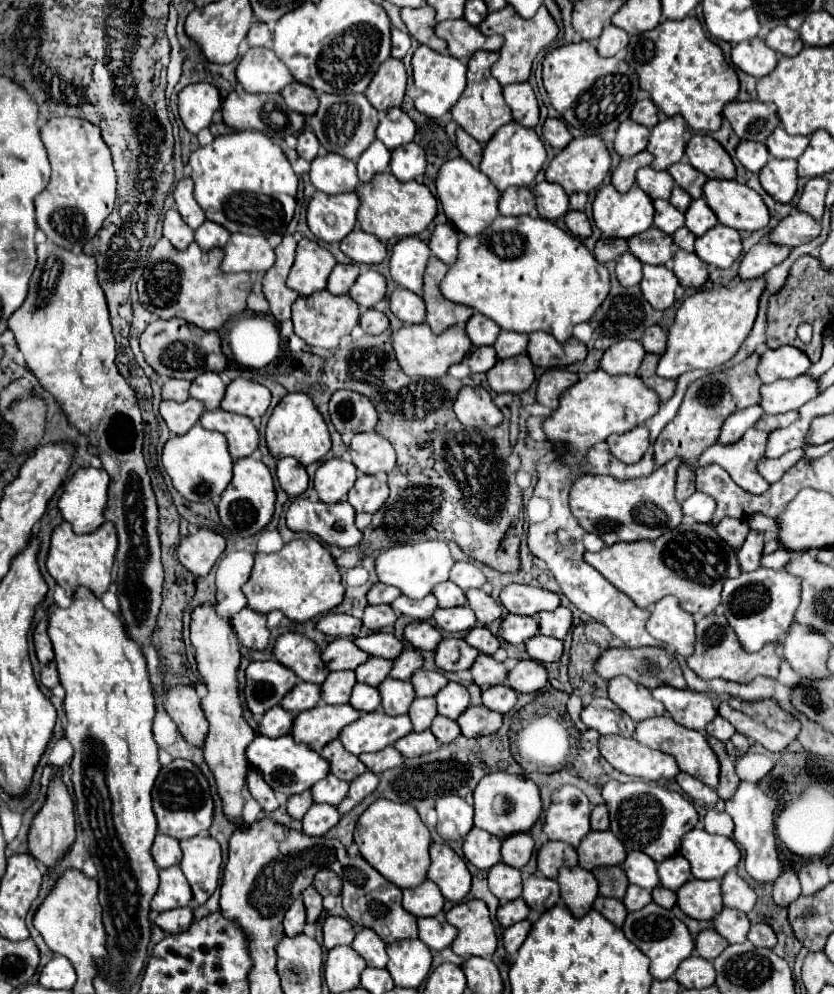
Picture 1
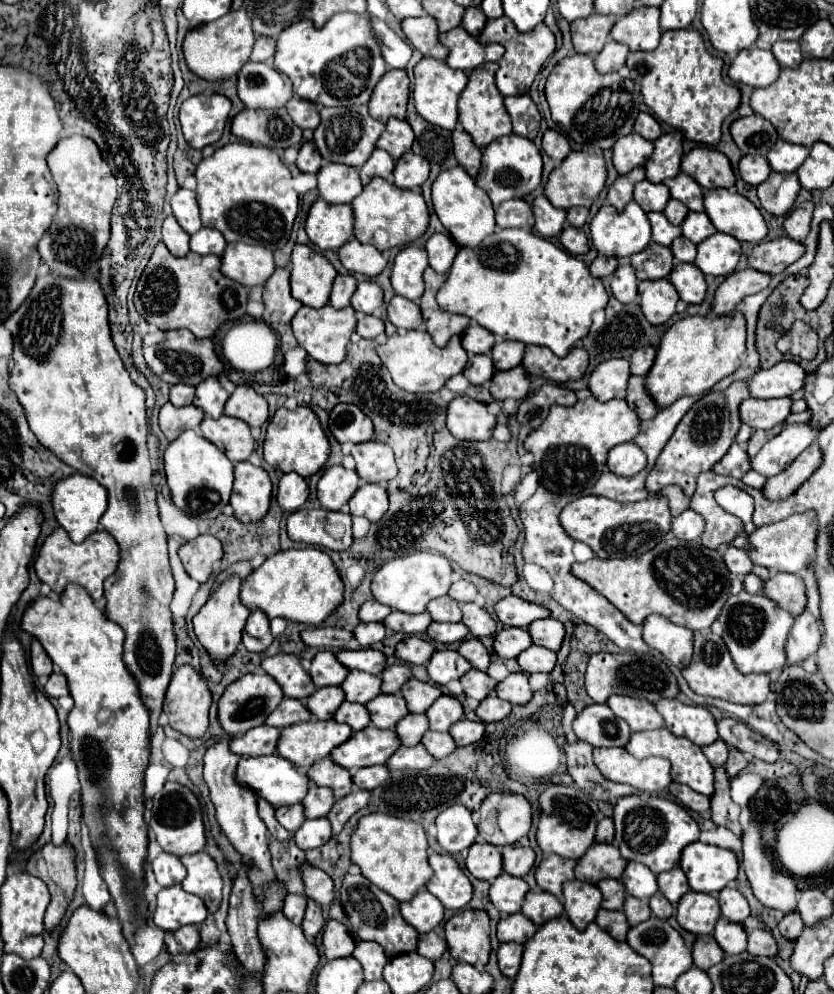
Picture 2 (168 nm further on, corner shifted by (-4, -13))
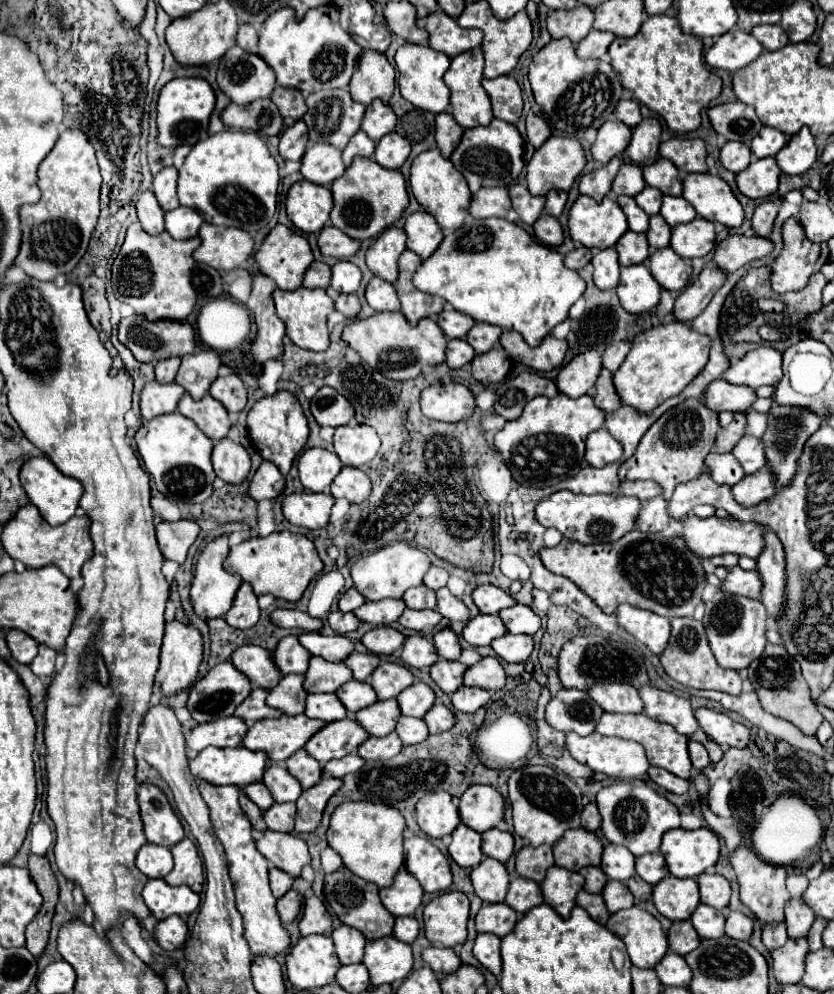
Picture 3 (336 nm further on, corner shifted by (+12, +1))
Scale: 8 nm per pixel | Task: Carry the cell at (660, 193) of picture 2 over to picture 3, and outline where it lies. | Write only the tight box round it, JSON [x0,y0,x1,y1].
[612,163,646,195]

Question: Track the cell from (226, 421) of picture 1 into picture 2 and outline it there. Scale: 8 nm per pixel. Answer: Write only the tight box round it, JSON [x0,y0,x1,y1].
[200,415,254,463]

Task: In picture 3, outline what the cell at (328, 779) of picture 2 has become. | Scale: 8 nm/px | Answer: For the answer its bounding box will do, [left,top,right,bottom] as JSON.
[286,749,322,789]

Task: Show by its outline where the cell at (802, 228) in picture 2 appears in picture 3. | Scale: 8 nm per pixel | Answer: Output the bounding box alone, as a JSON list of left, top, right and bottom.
[752,201,778,237]

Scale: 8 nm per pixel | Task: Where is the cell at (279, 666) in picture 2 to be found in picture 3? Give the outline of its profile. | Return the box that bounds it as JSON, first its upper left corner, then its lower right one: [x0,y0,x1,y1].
[232,645,282,689]

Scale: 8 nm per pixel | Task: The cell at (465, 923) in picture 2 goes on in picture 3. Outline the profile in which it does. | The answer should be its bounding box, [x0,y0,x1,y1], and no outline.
[424,891,470,947]

